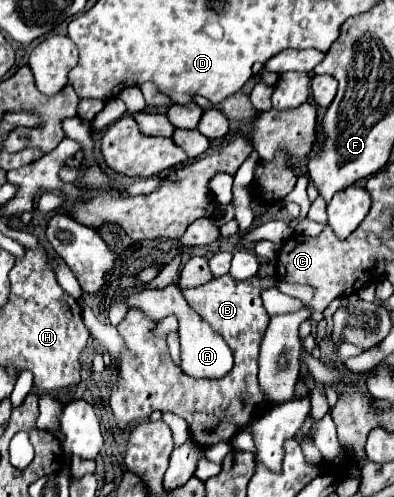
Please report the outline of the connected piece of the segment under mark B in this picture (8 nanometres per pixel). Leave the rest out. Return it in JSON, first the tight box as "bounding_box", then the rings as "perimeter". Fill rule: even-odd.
{"bounding_box":[109,274,275,448],"perimeter":[[[225,274],[199,288],[181,290],[187,304],[197,314],[201,314],[201,318],[205,318],[233,350],[235,364],[231,372],[219,380],[199,380],[185,376],[171,360],[165,338],[155,336],[153,330],[157,322],[147,318],[141,310],[131,308],[125,320],[117,326],[117,332],[125,342],[125,352],[117,360],[119,378],[113,384],[109,398],[117,428],[127,430],[135,422],[147,420],[155,410],[163,414],[173,412],[187,422],[191,440],[195,440],[199,448],[207,448],[217,442],[229,442],[243,428],[243,424],[237,420],[251,420],[255,414],[267,410],[267,406],[275,406],[275,402],[267,402],[267,396],[257,382],[259,346],[269,326],[269,314],[261,302],[261,290],[273,286],[275,280],[275,276],[235,280],[231,274]]]}

